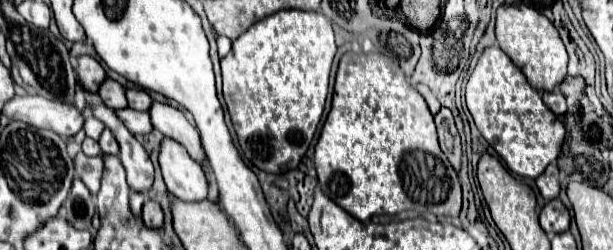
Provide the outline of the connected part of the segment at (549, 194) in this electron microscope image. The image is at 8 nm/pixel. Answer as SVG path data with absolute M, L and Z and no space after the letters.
M551 163L547 165L547 169L535 179L537 187L539 187L539 193L543 195L545 201L551 201L559 195L559 169L557 169L557 163Z

